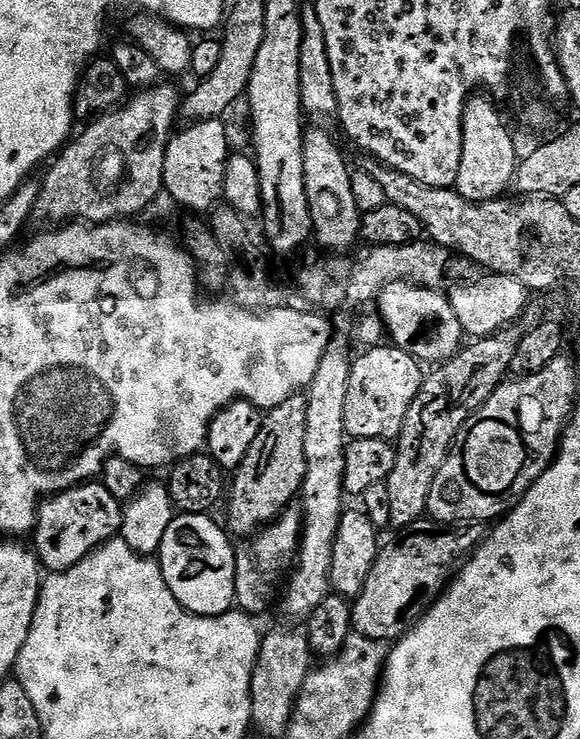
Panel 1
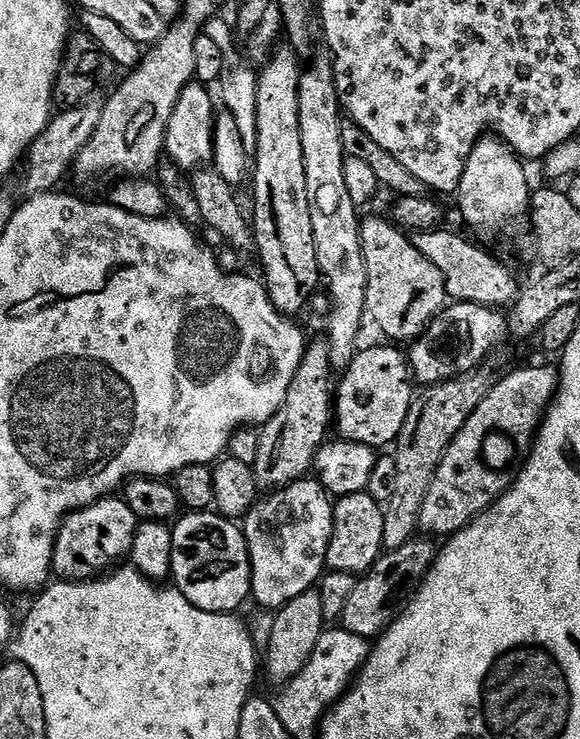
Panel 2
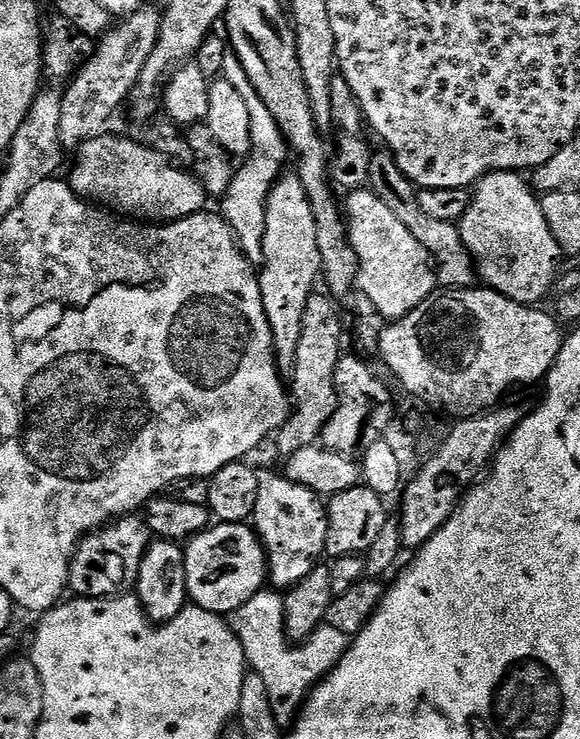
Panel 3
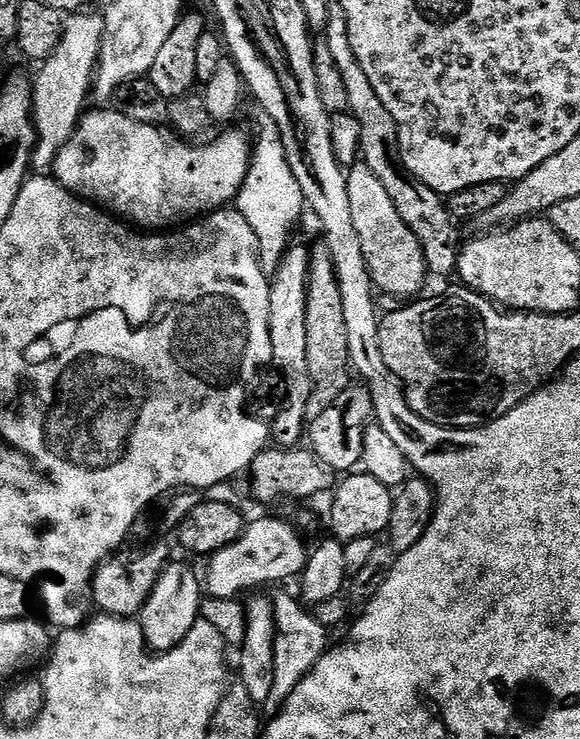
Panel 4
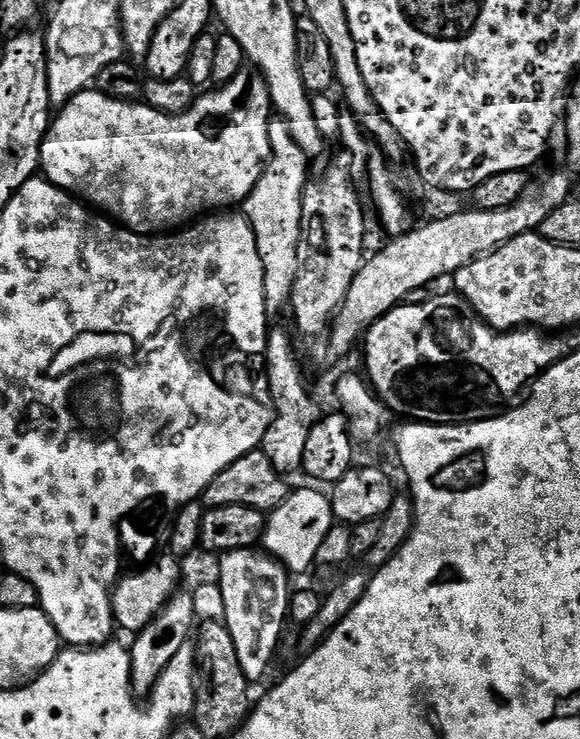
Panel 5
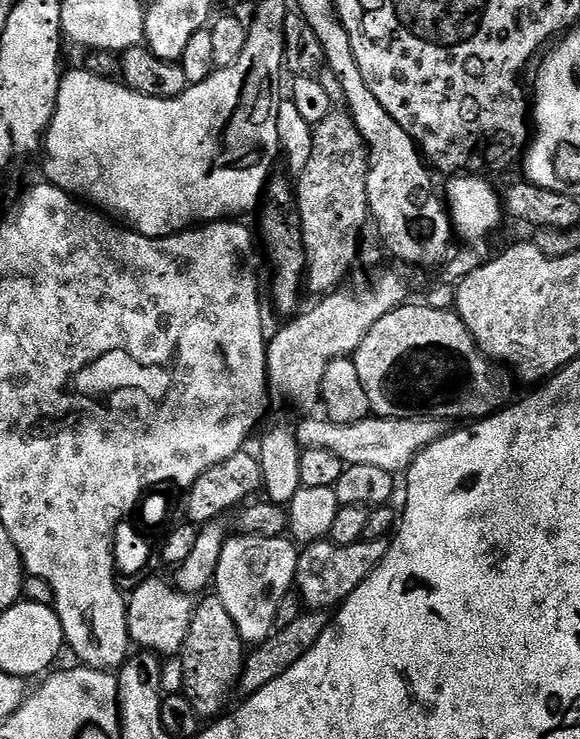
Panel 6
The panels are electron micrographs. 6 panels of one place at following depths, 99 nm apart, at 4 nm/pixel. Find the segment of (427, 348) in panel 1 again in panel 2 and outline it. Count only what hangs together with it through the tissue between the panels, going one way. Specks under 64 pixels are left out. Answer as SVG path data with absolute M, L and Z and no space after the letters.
M372 216L368 220L367 217L360 225L360 237L368 275L364 303L367 315L392 339L389 341L417 340L449 299L438 266L419 252L412 244L412 236L391 219Z

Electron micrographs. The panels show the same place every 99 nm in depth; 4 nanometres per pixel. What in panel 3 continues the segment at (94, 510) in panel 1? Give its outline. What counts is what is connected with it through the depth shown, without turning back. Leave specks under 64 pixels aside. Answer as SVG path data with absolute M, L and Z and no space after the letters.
M140 514L121 516L80 541L68 567L68 588L77 597L106 600L109 596L126 596L135 589L138 572L146 550L154 542L154 535L145 517Z

